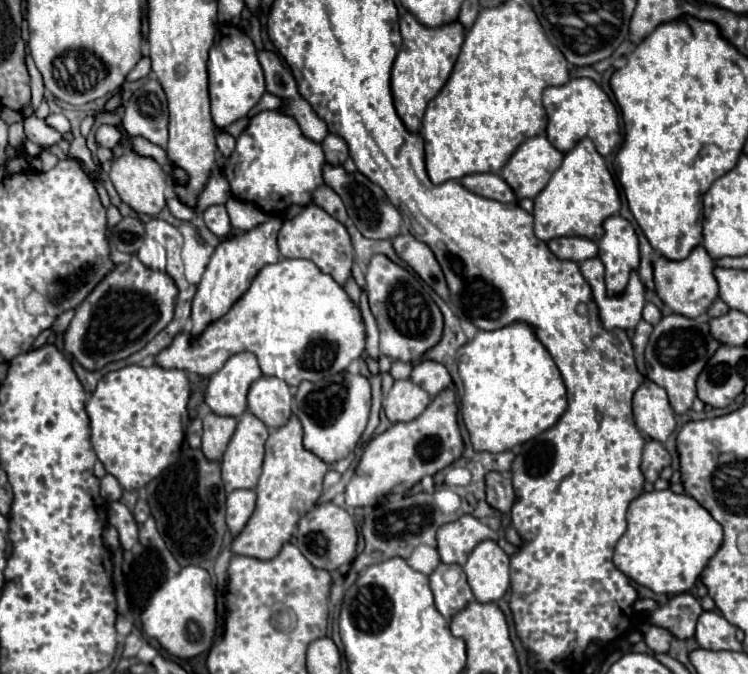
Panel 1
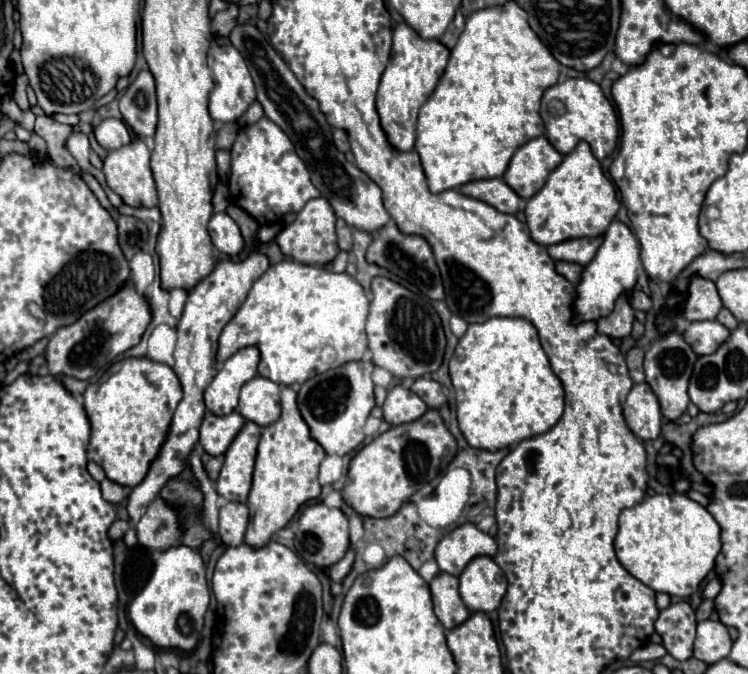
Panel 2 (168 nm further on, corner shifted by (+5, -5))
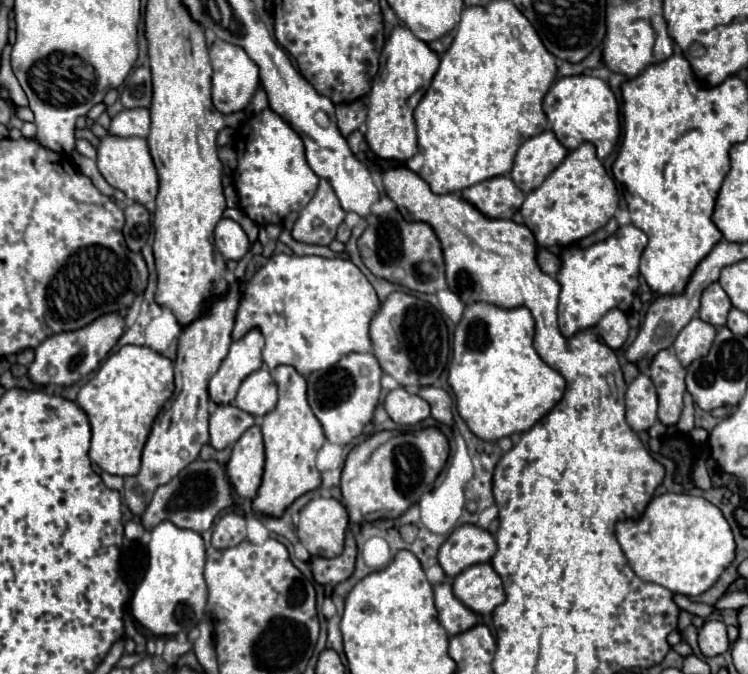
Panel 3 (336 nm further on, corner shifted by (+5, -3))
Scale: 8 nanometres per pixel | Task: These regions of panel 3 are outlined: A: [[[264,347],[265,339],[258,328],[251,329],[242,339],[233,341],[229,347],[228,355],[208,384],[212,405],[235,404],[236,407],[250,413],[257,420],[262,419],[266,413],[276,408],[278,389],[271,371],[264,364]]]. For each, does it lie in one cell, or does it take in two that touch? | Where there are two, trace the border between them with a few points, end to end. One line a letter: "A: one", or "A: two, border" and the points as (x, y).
A: two, border (264, 366), (262, 365), (250, 372), (241, 381), (235, 394), (235, 403)

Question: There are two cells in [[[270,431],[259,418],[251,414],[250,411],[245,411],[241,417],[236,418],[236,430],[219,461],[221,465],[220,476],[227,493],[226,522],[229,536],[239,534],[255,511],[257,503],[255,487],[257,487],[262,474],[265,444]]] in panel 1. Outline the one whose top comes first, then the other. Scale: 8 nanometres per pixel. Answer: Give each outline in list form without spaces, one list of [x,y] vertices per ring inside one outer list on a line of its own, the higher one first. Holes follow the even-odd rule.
[[[245,411],[241,417],[236,418],[236,430],[229,445],[219,461],[221,465],[221,478],[226,493],[237,489],[255,489],[262,474],[265,457],[265,444],[269,438],[270,429],[255,417],[250,411]]]
[[[237,489],[227,494],[226,522],[229,536],[239,534],[255,511],[257,495],[255,489]]]

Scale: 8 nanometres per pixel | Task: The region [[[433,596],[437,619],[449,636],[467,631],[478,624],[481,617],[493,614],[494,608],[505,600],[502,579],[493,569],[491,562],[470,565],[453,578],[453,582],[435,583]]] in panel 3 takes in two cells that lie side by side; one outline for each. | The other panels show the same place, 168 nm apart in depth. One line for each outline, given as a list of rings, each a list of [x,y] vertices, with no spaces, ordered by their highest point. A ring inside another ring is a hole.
[[[491,562],[470,565],[451,584],[457,599],[480,617],[493,614],[494,608],[505,600],[502,579]]]
[[[443,581],[433,585],[434,604],[437,619],[449,636],[467,631],[480,622],[480,616],[468,609],[454,595],[451,582]]]

